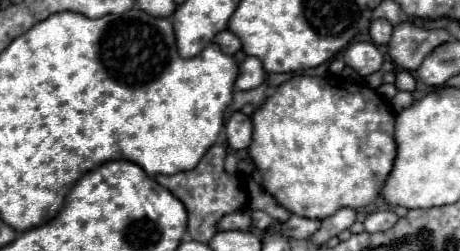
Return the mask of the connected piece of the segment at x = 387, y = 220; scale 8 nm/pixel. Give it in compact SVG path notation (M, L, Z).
M375 211L363 221L363 225L365 225L365 231L369 231L369 233L387 231L397 223L397 219L399 217L393 211Z

